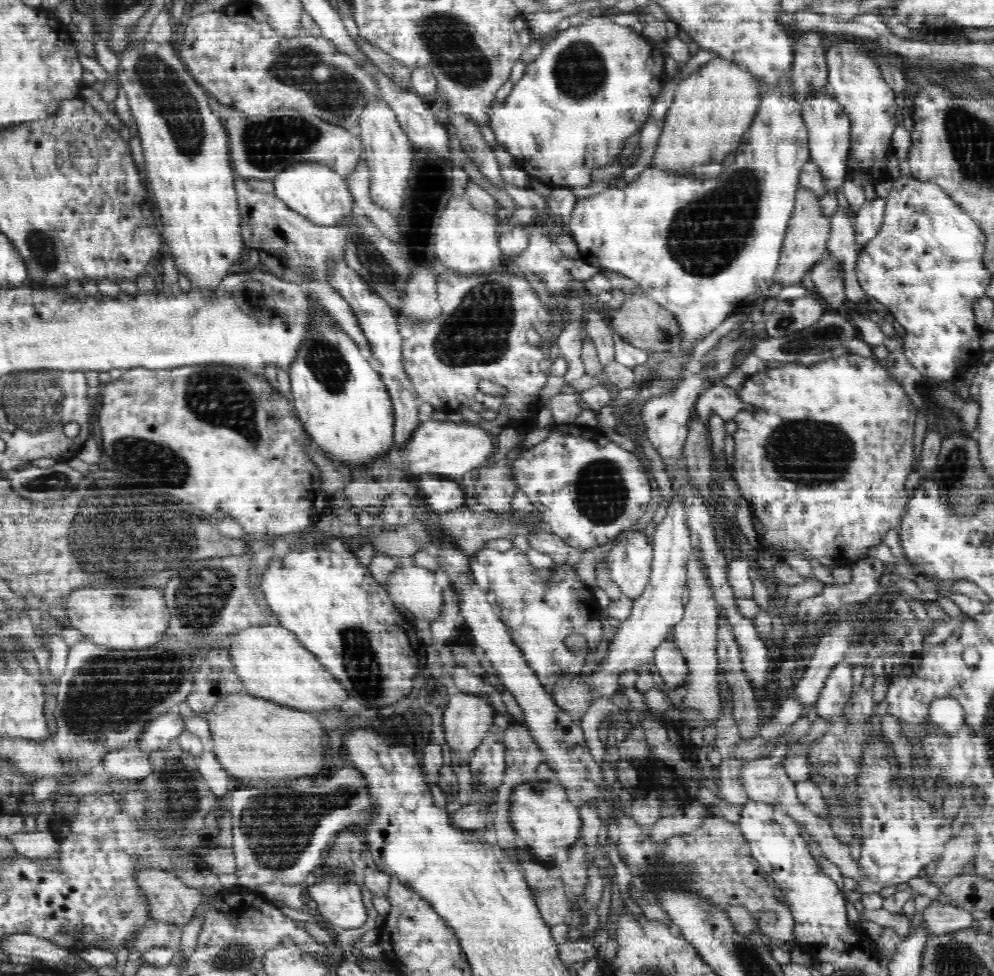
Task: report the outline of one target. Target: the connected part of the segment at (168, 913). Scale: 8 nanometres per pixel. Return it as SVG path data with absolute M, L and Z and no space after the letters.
M142 868L136 879L147 895L151 915L156 922L168 922L184 928L203 904L202 890L188 887L176 874Z

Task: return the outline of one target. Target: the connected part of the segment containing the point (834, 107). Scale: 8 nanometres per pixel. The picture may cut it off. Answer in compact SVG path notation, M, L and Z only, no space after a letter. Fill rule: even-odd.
M830 94L808 98L804 103L801 115L807 128L809 158L826 181L825 192L836 195L838 188L842 190L844 178L847 177L847 164L851 153L851 122Z

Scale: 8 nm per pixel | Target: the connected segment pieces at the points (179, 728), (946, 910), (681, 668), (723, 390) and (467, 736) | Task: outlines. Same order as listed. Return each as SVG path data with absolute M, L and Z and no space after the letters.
M175 710L151 721L138 740L142 750L144 752L164 750L174 738L179 738L180 733L184 731L182 717L184 716Z
M932 901L923 910L922 926L929 932L929 937L940 936L963 929L975 927L976 920L972 913L958 909L950 903Z
M667 636L654 650L653 661L666 685L673 689L684 686L688 666L675 639Z
M717 382L698 396L694 411L709 429L711 414L715 413L724 421L729 421L745 407L746 404L740 400L738 390Z
M464 691L449 695L443 712L443 734L448 748L456 752L464 762L469 762L474 750L491 735L494 718L495 707L488 701L488 697Z

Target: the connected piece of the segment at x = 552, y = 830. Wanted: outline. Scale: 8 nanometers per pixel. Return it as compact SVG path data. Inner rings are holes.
M538 778L516 784L512 792L512 814L510 823L516 828L516 834L523 842L525 850L534 852L544 864L551 864L558 850L568 852L582 835L583 822L580 810L566 795L566 789L557 781L540 781Z

